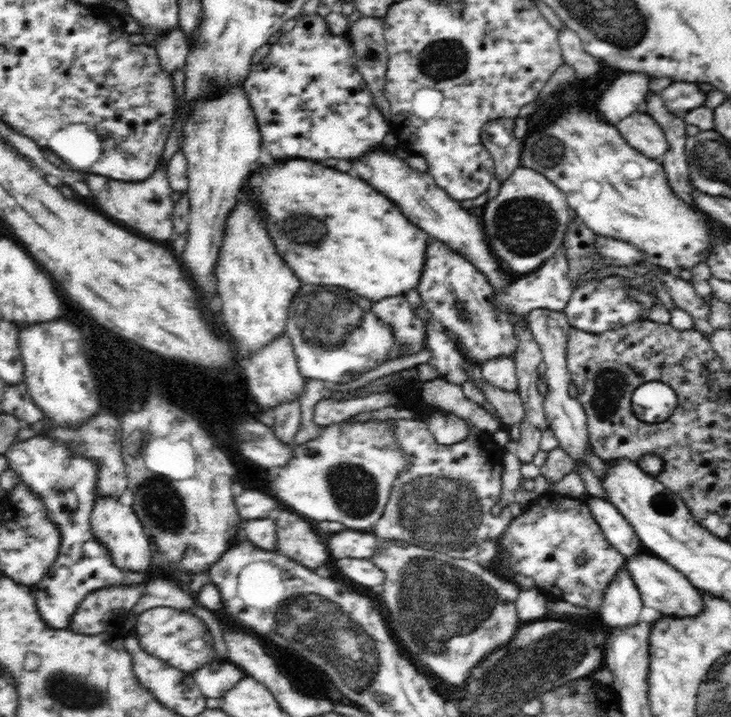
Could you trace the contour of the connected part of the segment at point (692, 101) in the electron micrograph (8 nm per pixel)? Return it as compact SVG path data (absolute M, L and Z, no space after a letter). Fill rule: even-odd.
M673 81L660 95L668 112L680 118L685 118L686 112L692 108L705 106L706 93L702 92L697 83Z

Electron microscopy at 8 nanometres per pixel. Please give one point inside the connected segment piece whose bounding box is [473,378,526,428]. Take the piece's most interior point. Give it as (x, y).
(508, 404)

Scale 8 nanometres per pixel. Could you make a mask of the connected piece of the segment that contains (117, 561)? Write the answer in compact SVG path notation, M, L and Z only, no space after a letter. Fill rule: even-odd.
M115 496L96 498L91 514L91 527L96 540L108 549L114 566L146 576L150 574L153 549L142 523L131 506L120 503Z

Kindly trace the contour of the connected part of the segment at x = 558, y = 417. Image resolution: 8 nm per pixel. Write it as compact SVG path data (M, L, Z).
M537 309L526 317L535 342L539 345L542 353L543 363L546 365L546 369L542 373L548 391L543 397L543 408L549 428L554 431L558 446L562 447L574 459L575 465L586 465L584 461L586 448L592 450L589 442L587 415L578 399L568 393L568 386L571 382L570 373L566 369L566 344L572 326L568 322L566 314L560 311Z

